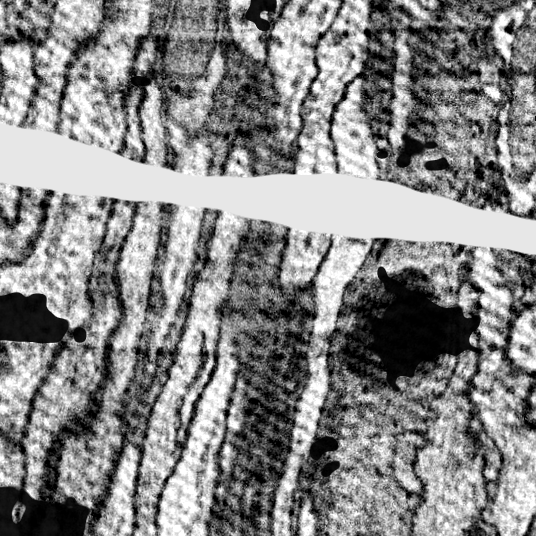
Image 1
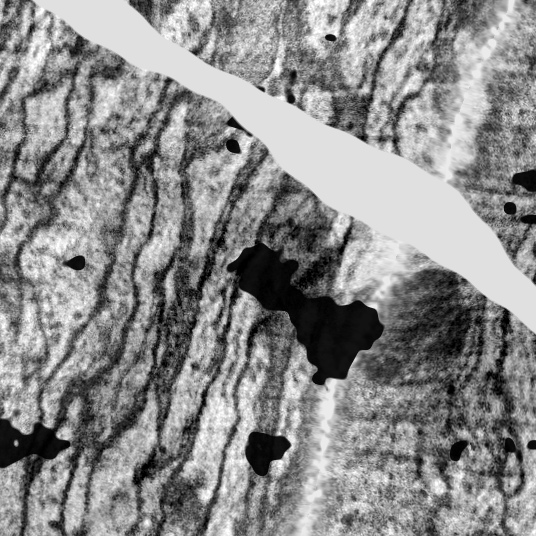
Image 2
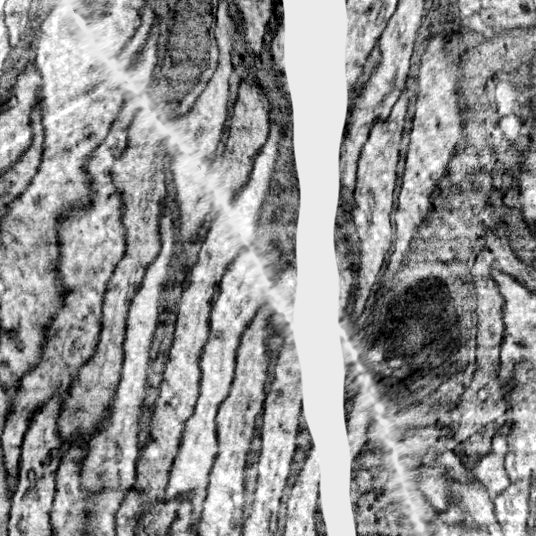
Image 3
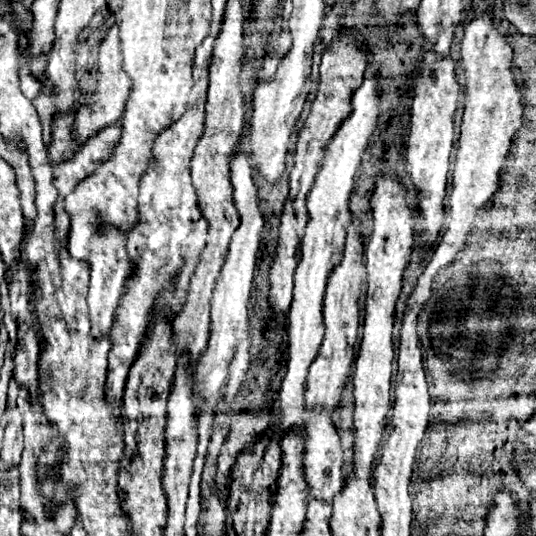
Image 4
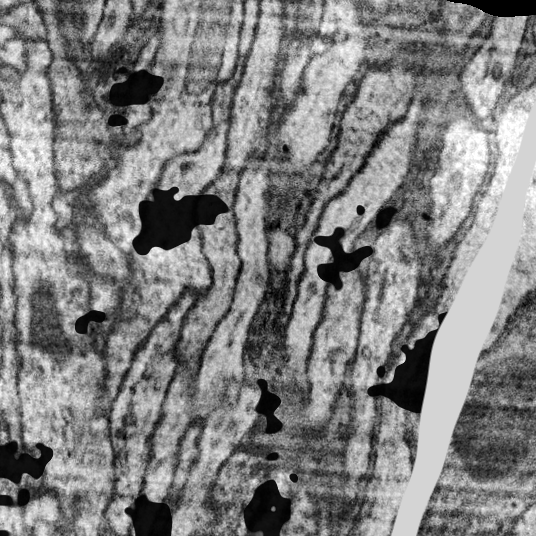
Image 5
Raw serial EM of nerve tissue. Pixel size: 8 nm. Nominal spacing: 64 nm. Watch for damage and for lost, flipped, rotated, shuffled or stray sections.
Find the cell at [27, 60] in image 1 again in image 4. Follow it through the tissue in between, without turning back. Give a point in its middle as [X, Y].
[114, 84]

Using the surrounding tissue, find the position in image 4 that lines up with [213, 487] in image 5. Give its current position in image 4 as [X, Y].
[243, 441]

